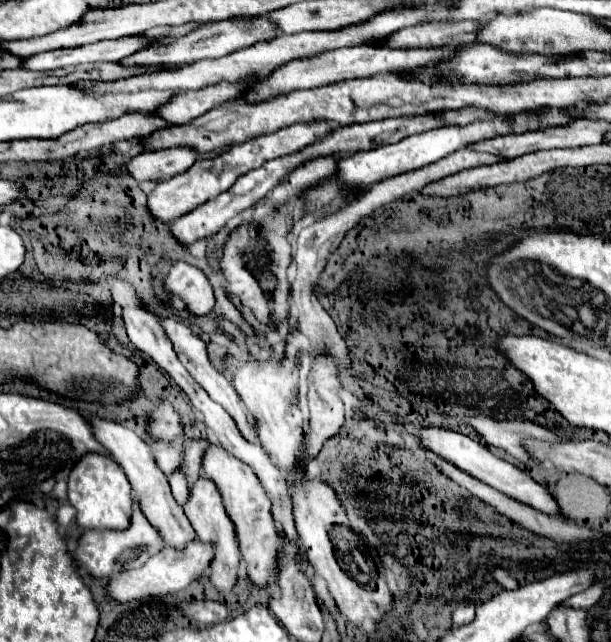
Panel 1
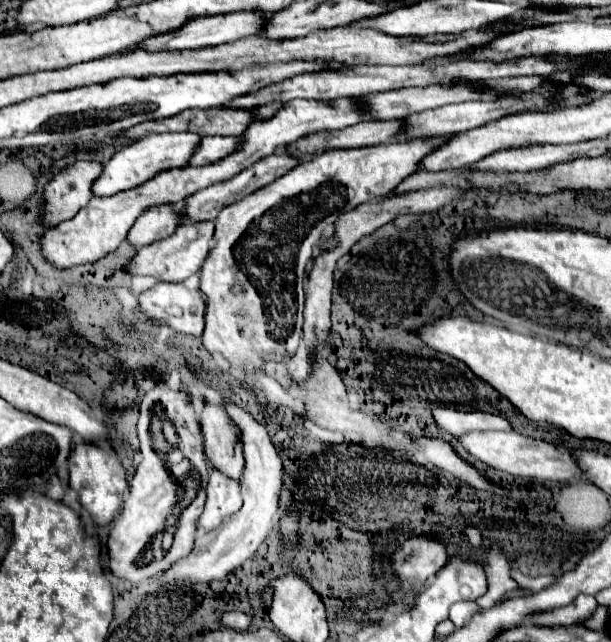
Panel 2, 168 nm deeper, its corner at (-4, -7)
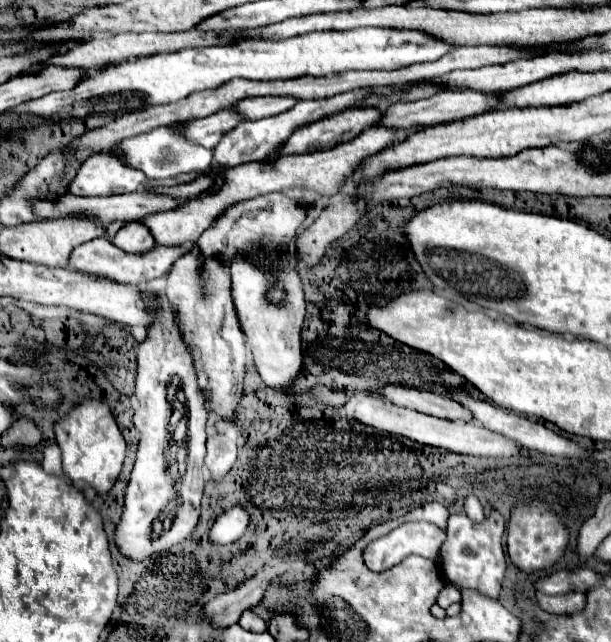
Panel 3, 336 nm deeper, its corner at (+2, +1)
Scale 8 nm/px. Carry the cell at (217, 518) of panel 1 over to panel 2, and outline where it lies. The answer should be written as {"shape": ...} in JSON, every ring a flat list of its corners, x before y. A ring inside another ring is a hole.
{"shape":[[213,469,207,485,205,511,197,521,201,531,213,531,221,525,223,517,229,517,241,509,239,487,239,481,233,481,231,477,225,477,221,471]]}

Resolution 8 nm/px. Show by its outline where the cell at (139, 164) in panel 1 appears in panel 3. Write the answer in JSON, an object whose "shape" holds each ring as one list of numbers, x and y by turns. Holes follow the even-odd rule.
{"shape":[[367,87,367,89,353,89,353,91,347,91,347,93,339,93,339,95,333,95,333,97,327,97,327,99,315,99,315,101,297,101,293,109,287,109,279,115,273,115,273,117,265,117,265,119,259,119,259,121,243,121,239,123,235,129,231,129,229,133,223,135,223,139,215,145,213,149,213,163,215,165,229,165,229,167,235,167,235,165,241,165,241,163,249,163,249,161,263,161,265,157,269,157,279,145,281,141,285,141,297,127,301,125,307,125,307,123,313,123,313,121,319,121,339,109,347,109,351,107,353,103,361,103,367,95,371,93,379,93,379,95,387,95,391,99,391,103,397,103,397,101,415,101,415,99,423,99,423,97,431,97,435,93,439,93,437,87,413,87,405,93,395,93,391,87]]}

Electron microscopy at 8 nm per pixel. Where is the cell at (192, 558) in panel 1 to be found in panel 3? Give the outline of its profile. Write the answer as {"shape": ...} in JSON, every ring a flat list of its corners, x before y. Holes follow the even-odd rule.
{"shape":[[241,503,225,509,215,519,215,523,209,531,209,543,211,545,231,545,231,543,235,543,247,531,249,521,251,521,251,515]]}

